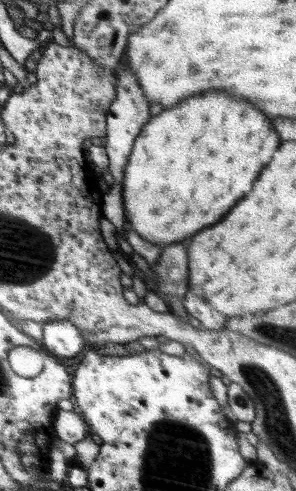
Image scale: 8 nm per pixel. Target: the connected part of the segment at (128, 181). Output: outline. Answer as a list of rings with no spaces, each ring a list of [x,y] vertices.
[[[220,91],[190,97],[152,117],[135,139],[122,183],[125,219],[132,229],[140,229],[140,237],[156,245],[166,246],[188,239],[200,229],[218,223],[252,189],[260,171],[278,147],[280,139],[272,129],[272,121],[250,103]]]

